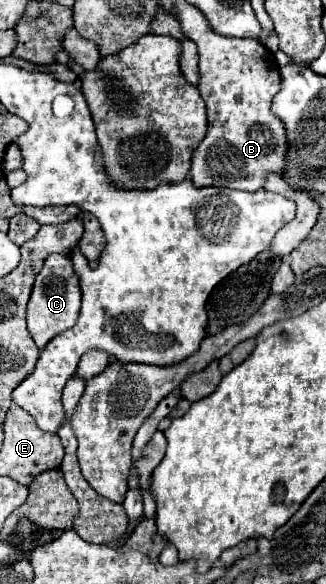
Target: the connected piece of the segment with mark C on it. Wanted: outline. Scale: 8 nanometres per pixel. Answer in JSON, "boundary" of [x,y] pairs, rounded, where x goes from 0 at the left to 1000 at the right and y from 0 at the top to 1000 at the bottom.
{"boundary":[[[153,435],[110,473],[104,497],[86,517],[86,565],[117,596],[135,596],[172,572],[221,562],[245,534],[245,486],[209,435]]]}

